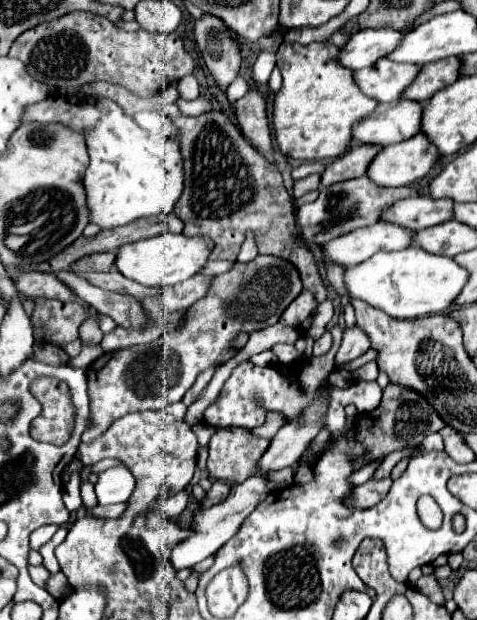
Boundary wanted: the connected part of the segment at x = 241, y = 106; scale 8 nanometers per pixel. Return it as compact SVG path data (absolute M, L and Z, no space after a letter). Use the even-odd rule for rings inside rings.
M250 89L240 101L236 101L236 117L242 135L262 153L268 155L274 151L270 121L266 115L266 101L260 91Z

